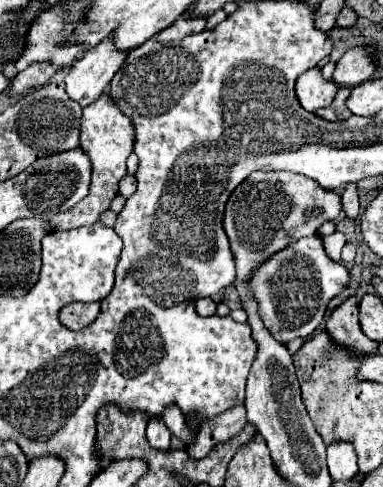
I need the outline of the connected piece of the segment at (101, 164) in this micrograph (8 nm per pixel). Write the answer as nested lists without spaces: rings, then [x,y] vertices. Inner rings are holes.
[[[108,93],[100,95],[96,103],[90,103],[84,107],[82,115],[82,127],[80,127],[80,147],[86,151],[86,155],[92,161],[92,183],[90,183],[90,193],[76,203],[76,207],[58,213],[50,219],[50,225],[58,231],[82,227],[82,225],[92,225],[98,221],[100,213],[106,211],[118,193],[118,181],[126,175],[126,159],[132,153],[134,145],[134,127],[130,117],[126,117],[116,103],[112,103],[112,97]]]

